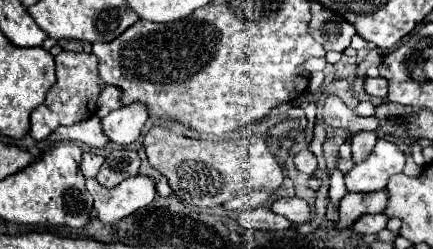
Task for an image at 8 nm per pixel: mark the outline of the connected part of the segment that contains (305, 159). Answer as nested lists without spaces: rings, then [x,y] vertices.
[[[300,152],[300,154],[296,154],[294,162],[296,162],[296,168],[300,172],[304,172],[304,174],[312,174],[318,168],[318,158],[312,152]]]

